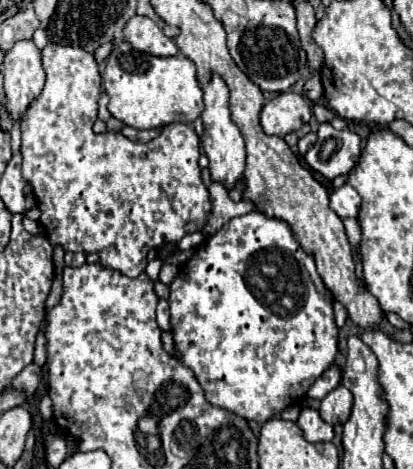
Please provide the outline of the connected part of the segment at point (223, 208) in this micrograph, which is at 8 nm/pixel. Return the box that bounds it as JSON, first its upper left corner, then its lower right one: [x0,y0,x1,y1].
[202,182,256,237]

